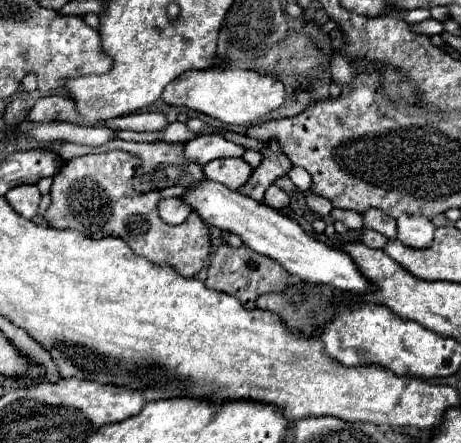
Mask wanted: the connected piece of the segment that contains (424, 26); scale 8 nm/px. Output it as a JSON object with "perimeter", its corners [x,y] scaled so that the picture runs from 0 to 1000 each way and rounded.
{"perimeter":[[[931,41],[931,45],[913,50],[913,54],[900,54],[896,68],[909,72],[909,77],[931,77],[931,81],[939,81],[939,77],[961,77],[961,72],[965,72],[961,54],[948,50],[948,45],[939,45],[939,41]]]}

